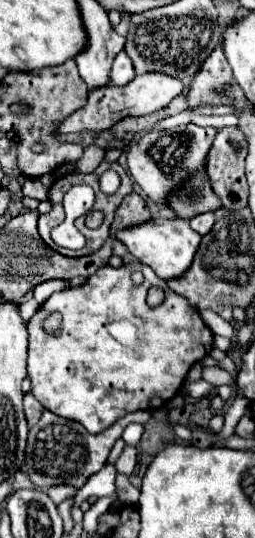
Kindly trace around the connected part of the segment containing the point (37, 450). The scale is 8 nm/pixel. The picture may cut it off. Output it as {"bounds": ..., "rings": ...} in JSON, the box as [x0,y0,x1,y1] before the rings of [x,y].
{"bounds":[26,409,150,487],"rings":[[[44,409],[38,425],[34,425],[28,433],[28,449],[26,449],[26,467],[30,473],[30,479],[36,487],[52,487],[52,485],[74,485],[82,487],[90,475],[98,473],[108,459],[108,453],[112,445],[122,437],[122,431],[130,423],[146,423],[150,419],[148,411],[136,411],[128,413],[126,417],[118,419],[112,427],[108,427],[102,433],[88,433],[80,423],[52,415],[52,411]]]}

